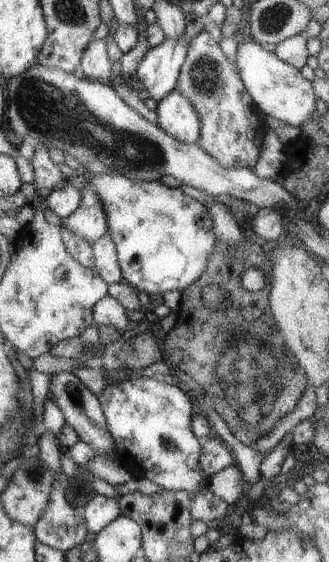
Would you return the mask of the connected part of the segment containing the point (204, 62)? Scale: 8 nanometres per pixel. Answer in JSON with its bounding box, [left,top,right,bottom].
[176,30,267,170]

